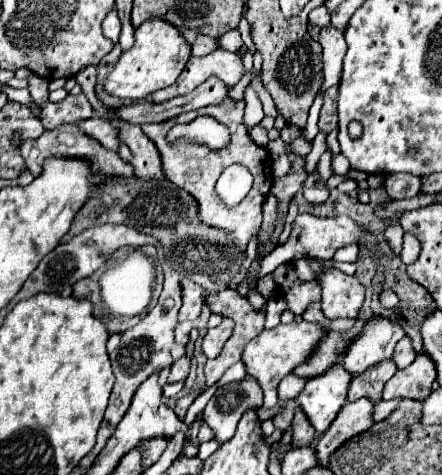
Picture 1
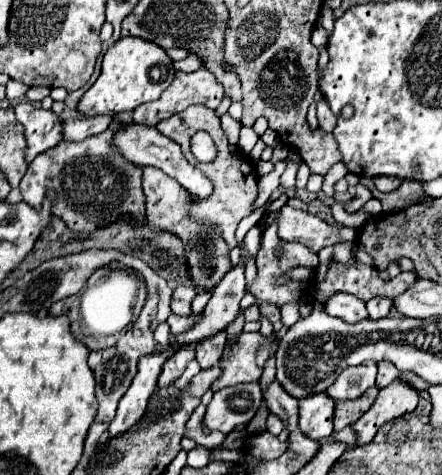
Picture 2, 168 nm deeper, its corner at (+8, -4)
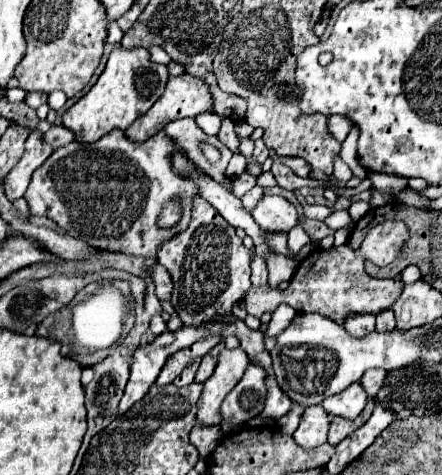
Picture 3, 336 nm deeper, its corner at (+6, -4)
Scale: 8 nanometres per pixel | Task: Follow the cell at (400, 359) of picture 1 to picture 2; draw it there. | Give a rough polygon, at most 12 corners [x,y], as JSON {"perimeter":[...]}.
{"perimeter":[[388,361],[378,363],[378,387],[386,387],[400,377]]}

